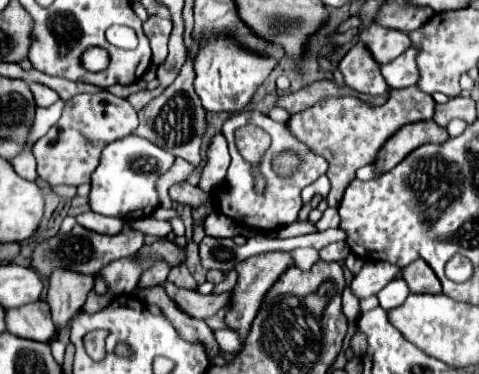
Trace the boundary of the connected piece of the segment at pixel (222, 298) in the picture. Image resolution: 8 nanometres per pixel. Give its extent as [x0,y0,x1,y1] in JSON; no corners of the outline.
[163,281,231,319]

